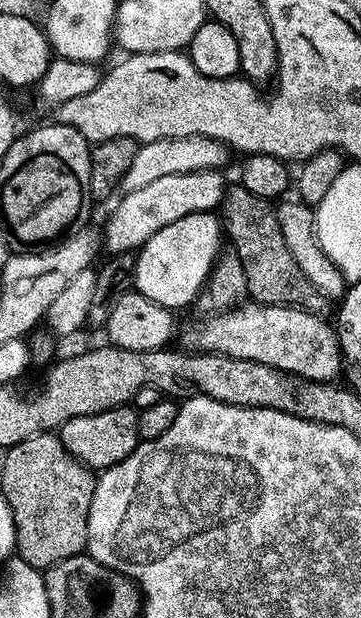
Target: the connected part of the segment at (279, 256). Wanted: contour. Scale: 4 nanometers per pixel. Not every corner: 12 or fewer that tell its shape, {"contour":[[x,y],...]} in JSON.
{"contour":[[238,182],[218,209],[258,304],[320,310],[273,201]]}

